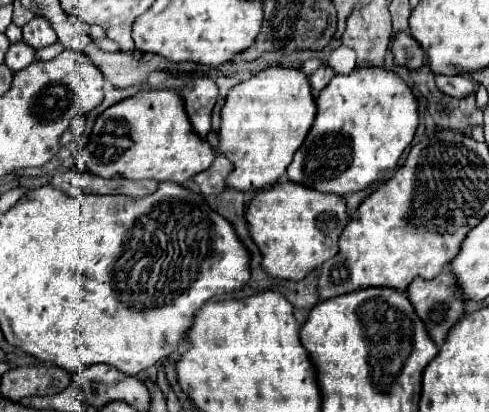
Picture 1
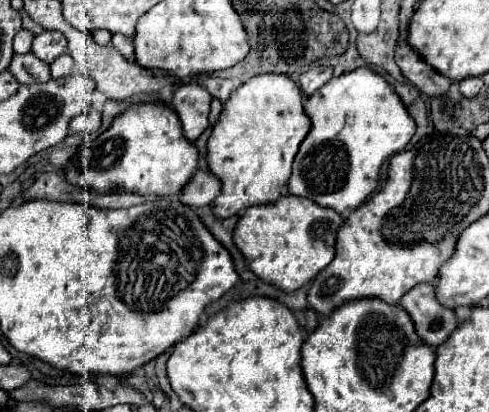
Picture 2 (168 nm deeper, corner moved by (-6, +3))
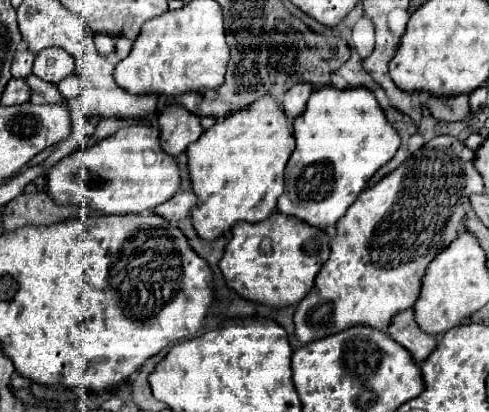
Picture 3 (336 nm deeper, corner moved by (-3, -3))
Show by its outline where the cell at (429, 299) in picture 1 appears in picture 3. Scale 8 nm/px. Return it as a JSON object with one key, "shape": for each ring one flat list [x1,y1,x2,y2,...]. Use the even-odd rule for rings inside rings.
{"shape":[[403,310,399,312,391,326,387,328,387,334,391,338,395,338,395,342,399,342,403,348,407,348,413,356,413,360,417,364,421,364,437,346,437,340,435,336,431,334,425,334,413,320,413,310]]}

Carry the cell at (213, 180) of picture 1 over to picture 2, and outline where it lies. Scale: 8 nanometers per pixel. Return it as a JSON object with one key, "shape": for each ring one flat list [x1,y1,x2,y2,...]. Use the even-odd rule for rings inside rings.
{"shape":[[198,170,190,182,186,184,186,188,180,194,180,200,188,206,206,206,212,204,214,198,220,194,220,182,218,178,214,178,214,174,210,174,210,170]]}

